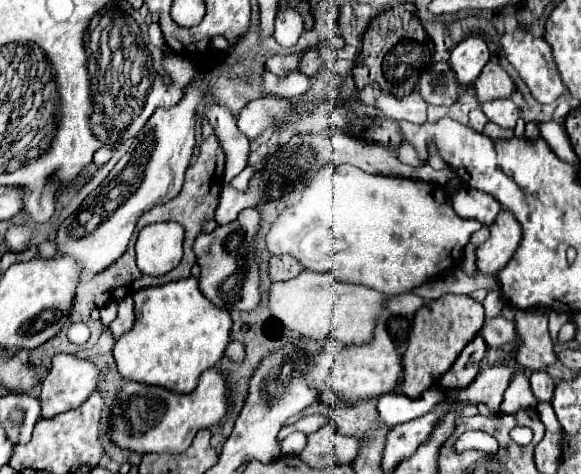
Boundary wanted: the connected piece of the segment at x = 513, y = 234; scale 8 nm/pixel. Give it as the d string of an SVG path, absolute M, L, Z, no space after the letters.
M501 210L489 232L489 240L477 250L477 270L495 276L513 258L521 242L521 226L509 210Z

